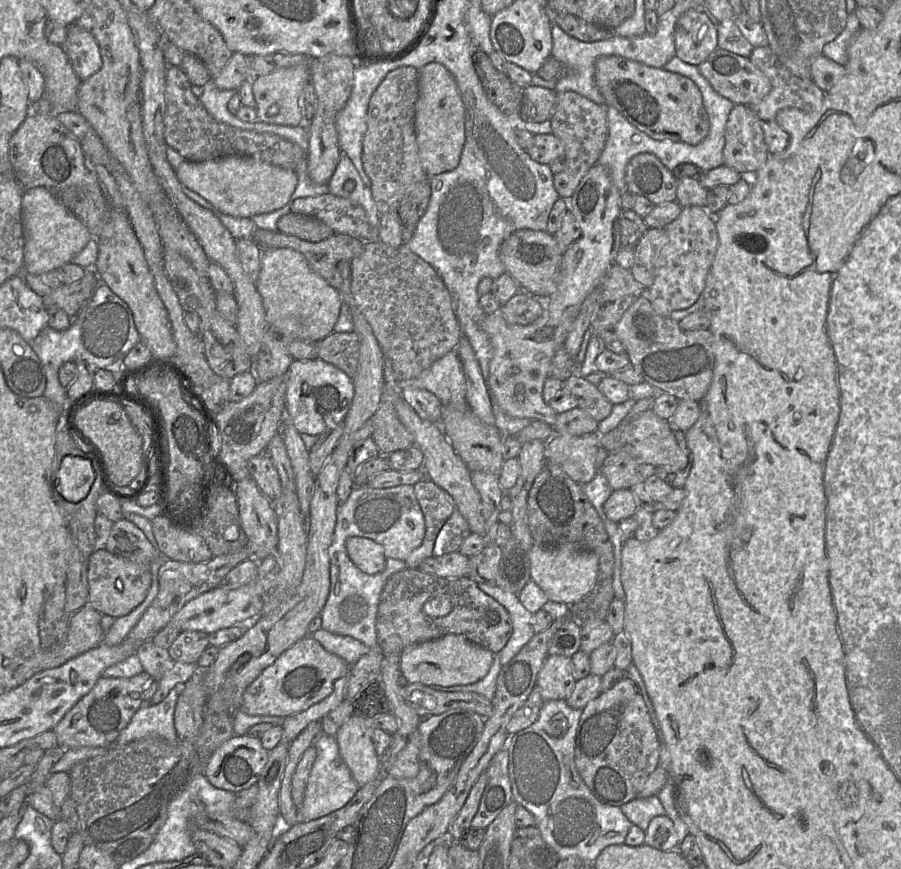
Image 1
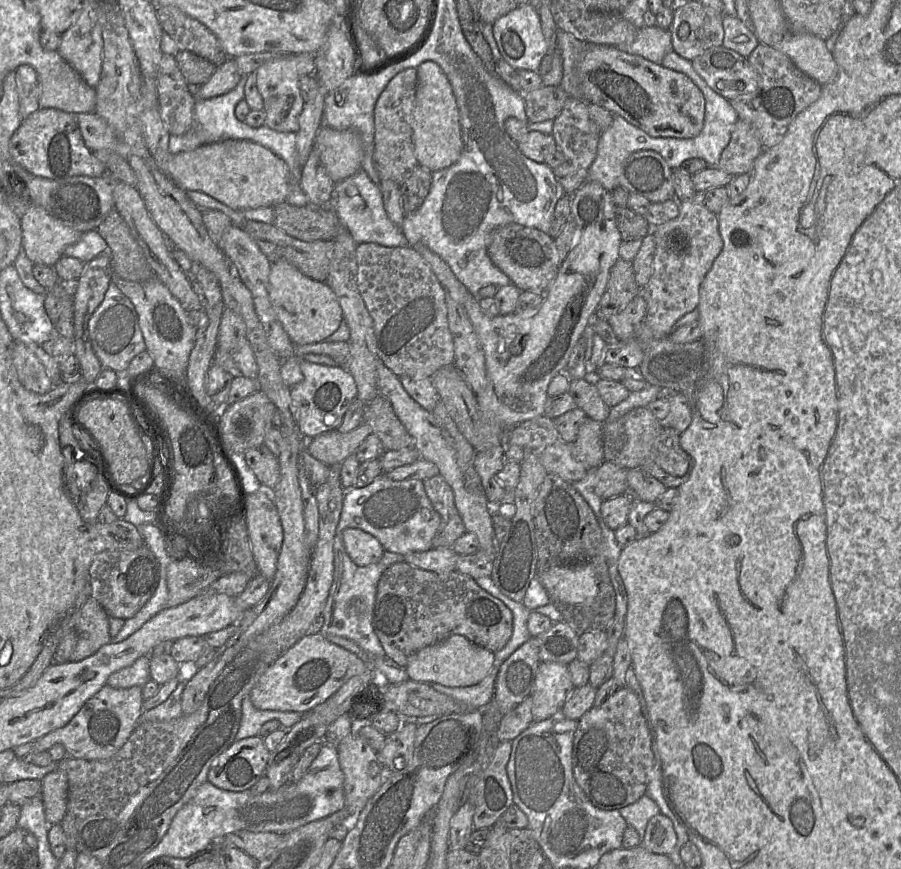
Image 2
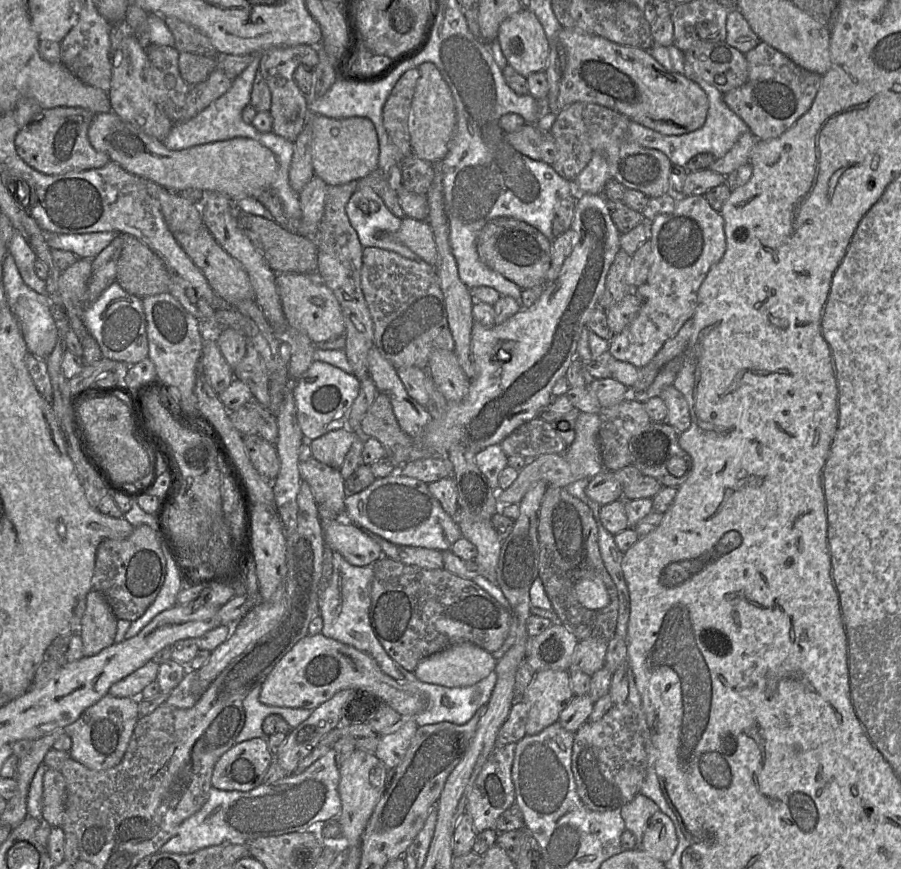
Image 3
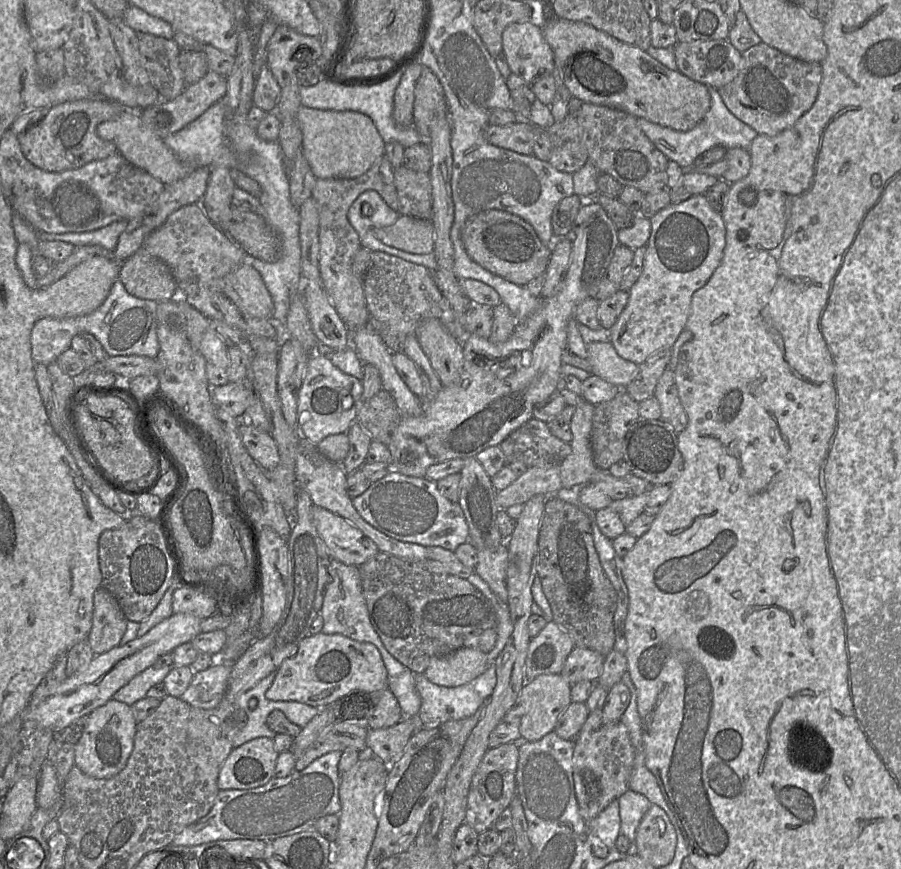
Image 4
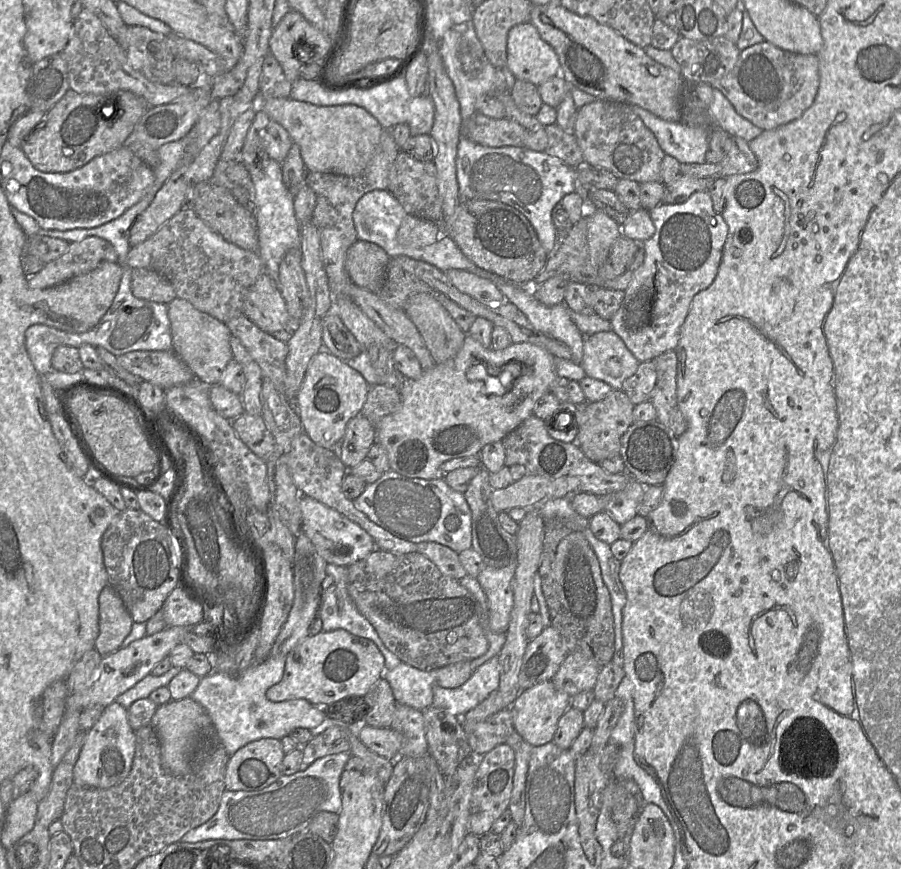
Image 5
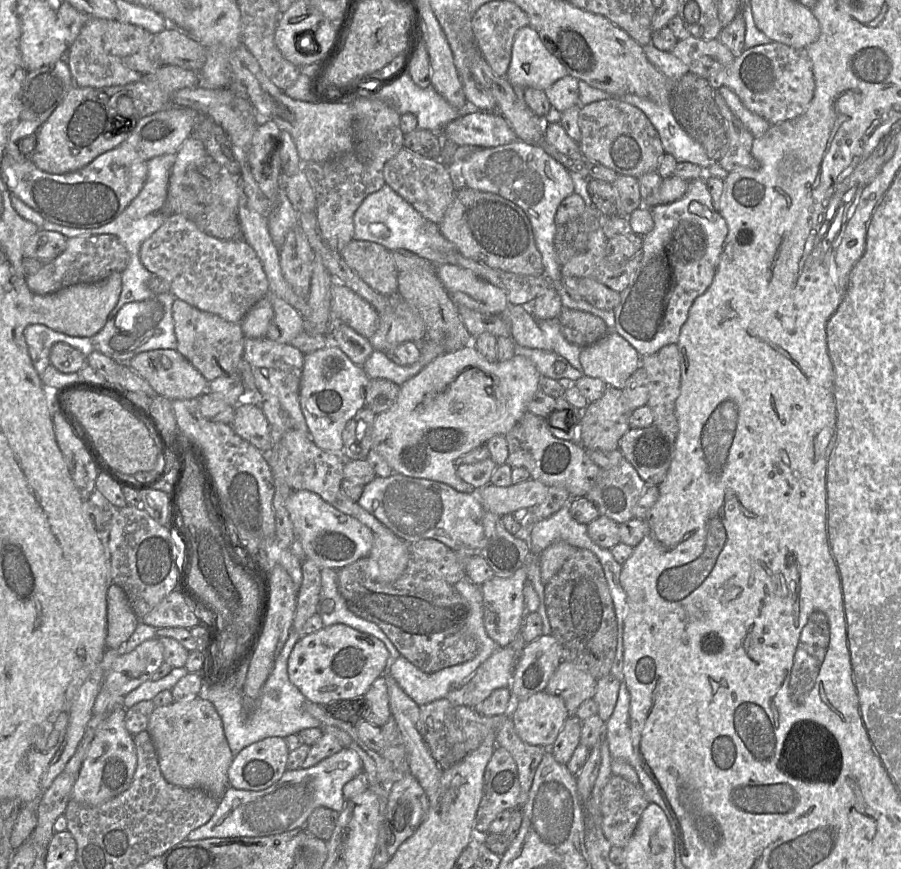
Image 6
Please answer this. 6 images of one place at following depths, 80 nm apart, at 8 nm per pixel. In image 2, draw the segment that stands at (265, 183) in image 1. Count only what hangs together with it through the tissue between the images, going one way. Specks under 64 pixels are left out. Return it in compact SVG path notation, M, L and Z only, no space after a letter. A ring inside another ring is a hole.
M227 139L170 155L166 175L184 191L203 192L233 210L274 207L287 201L291 174L270 149L245 139Z

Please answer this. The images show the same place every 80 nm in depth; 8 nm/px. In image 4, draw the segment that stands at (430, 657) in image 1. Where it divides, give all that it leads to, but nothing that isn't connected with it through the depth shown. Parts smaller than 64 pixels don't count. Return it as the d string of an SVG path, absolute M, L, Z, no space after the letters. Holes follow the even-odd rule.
M463 647L448 655L433 658L423 674L436 685L457 687L471 682L490 665L487 653Z

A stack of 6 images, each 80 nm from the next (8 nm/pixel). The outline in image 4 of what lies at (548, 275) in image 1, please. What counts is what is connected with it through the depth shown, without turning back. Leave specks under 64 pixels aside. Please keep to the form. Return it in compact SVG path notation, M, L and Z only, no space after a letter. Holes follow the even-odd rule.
M487 210L465 222L461 239L468 256L486 270L520 286L547 269L552 247L544 244L525 220L502 210Z

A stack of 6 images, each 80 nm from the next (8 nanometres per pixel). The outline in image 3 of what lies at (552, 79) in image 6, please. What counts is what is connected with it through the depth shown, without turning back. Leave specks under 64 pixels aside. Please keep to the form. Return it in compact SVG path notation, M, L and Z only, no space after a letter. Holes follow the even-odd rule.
M524 7L506 18L499 27L500 48L515 71L524 77L544 71L549 56L549 42L536 15Z

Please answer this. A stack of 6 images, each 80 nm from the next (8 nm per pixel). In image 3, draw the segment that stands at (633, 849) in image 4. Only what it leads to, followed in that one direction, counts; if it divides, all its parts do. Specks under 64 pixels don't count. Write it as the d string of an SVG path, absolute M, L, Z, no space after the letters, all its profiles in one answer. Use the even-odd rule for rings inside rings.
M638 793L632 801L620 808L620 814L624 820L625 829L631 831L635 836L635 848L641 849L642 838L647 821L658 811L661 810L657 804L640 793Z

